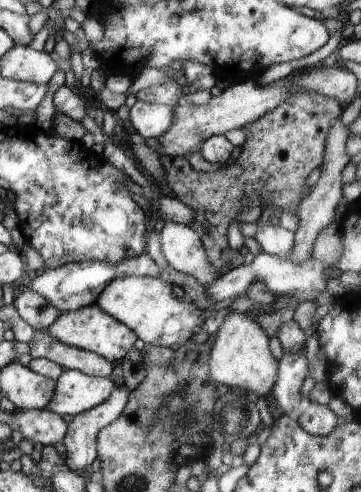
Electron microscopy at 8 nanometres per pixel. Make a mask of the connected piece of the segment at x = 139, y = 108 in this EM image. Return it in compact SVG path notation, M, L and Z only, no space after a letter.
M136 101L130 108L130 124L147 141L167 131L174 120L174 107Z

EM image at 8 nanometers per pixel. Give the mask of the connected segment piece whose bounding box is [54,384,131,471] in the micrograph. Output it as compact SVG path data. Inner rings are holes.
M125 384L116 385L112 389L110 396L108 396L102 404L77 414L74 419L67 424L66 436L54 446L71 471L82 470L82 468L88 468L88 466L96 466L98 461L97 436L105 427L108 427L109 424L112 424L124 414L126 403L129 402L130 391L131 390Z

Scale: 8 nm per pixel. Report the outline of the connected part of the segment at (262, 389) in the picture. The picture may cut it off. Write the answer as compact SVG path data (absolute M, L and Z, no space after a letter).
M234 311L225 317L214 335L209 356L212 380L243 394L254 392L258 397L268 398L274 382L277 382L276 376L279 374L276 374L276 368L279 366L278 360L268 348L268 336L264 334L264 330L254 320L250 320L248 314Z

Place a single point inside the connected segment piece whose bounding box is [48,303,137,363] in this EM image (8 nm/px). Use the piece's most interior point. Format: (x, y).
(92, 328)

